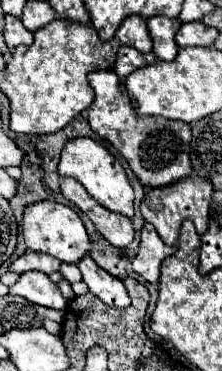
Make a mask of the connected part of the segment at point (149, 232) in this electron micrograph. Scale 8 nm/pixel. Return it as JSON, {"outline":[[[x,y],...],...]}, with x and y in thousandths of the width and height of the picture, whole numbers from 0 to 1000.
{"outline":[[[653,604],[635,620],[635,663],[617,690],[599,695],[599,728],[662,755],[671,765],[707,765],[716,760],[716,717],[725,706],[761,690],[788,685],[788,663],[752,663],[707,620],[680,604]]]}

